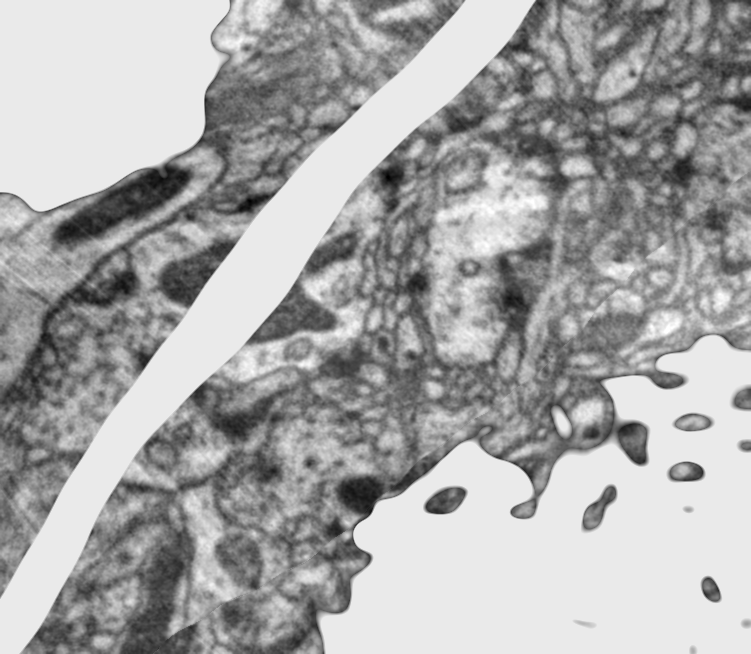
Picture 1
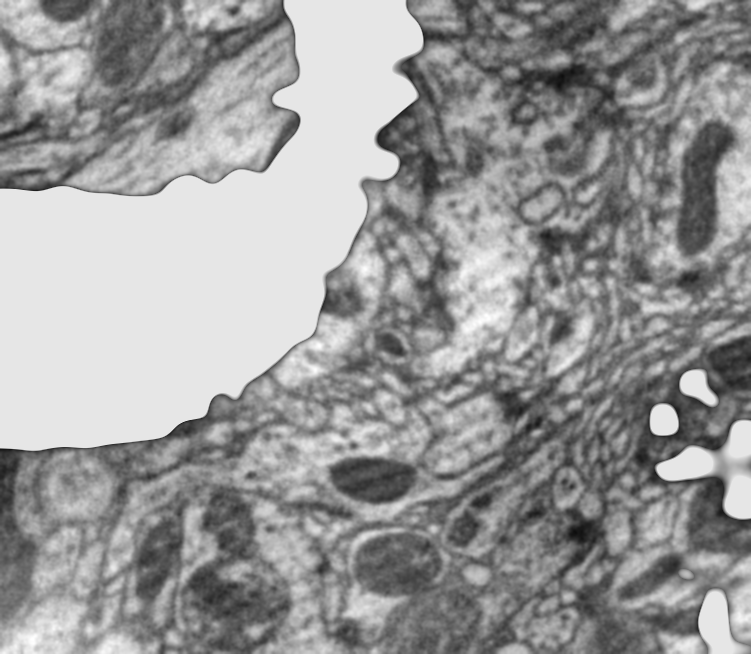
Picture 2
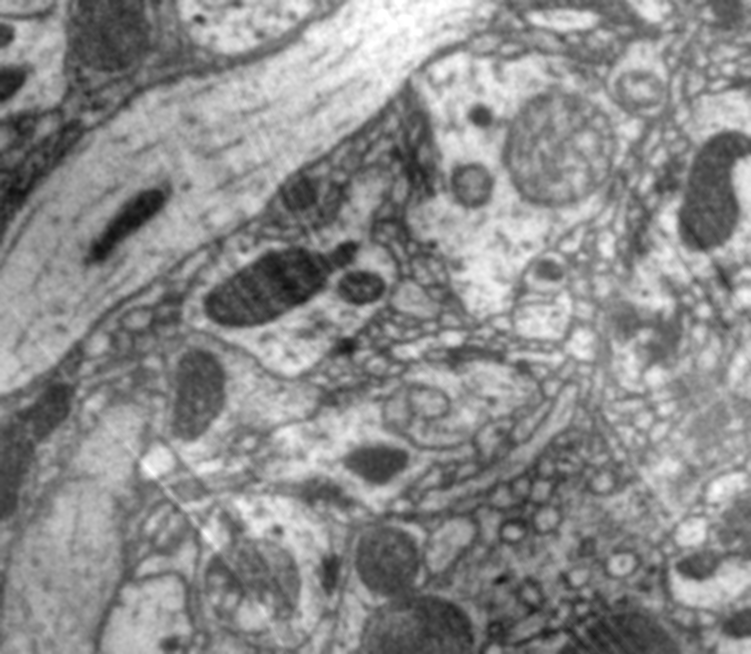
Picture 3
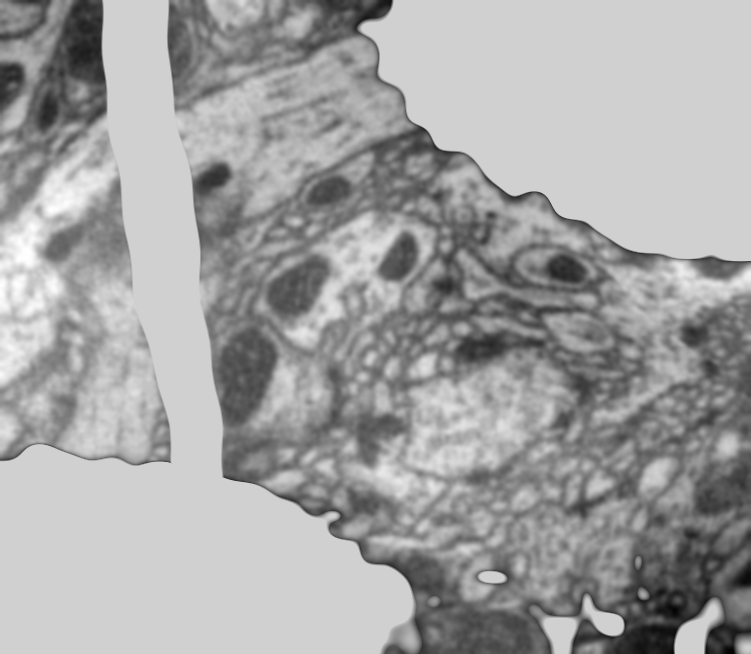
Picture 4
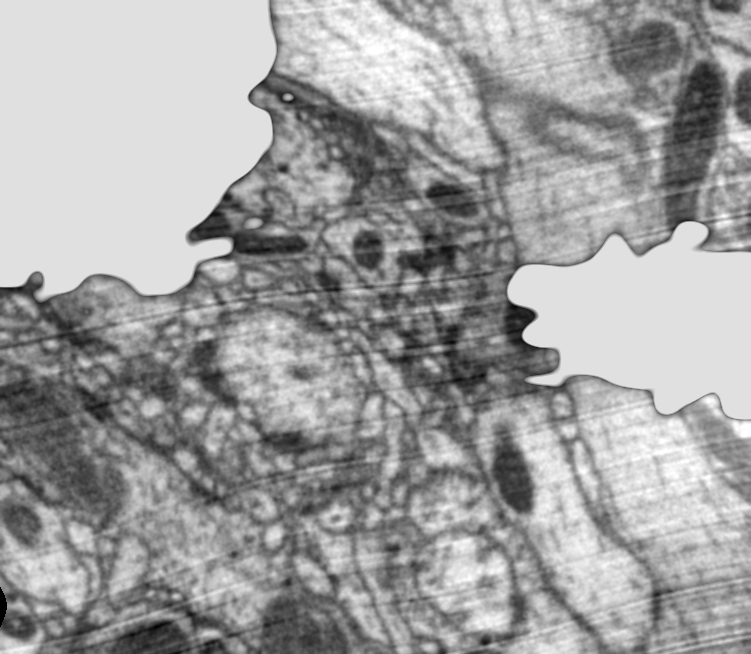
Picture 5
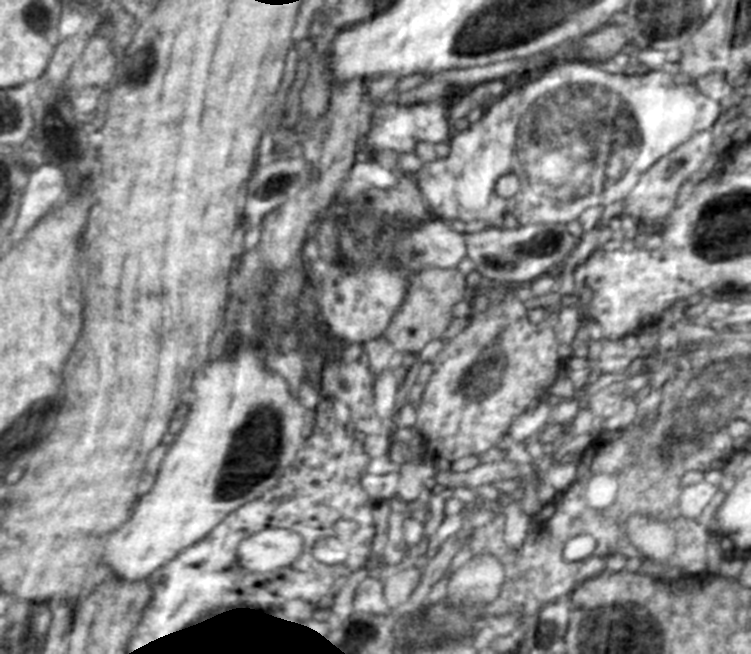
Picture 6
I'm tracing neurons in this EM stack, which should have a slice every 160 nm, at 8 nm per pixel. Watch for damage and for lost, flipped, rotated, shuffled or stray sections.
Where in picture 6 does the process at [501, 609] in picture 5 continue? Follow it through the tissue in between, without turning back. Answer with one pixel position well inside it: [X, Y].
[272, 550]

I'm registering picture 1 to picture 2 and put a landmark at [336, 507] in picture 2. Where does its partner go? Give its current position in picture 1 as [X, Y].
[332, 528]

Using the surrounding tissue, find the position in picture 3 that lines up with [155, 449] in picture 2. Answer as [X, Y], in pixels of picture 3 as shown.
[156, 458]

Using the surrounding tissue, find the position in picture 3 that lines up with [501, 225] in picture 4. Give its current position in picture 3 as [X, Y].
[481, 245]

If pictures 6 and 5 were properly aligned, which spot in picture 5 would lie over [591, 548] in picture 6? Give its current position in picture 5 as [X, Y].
[171, 569]

